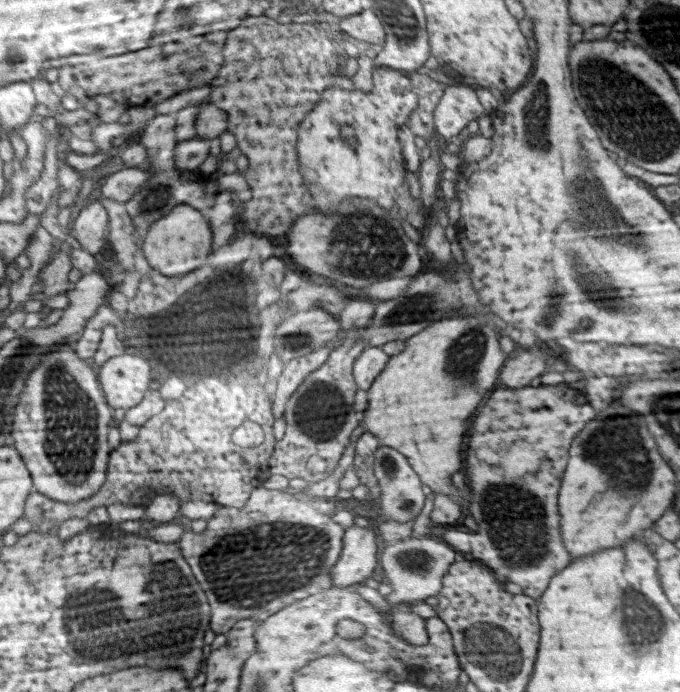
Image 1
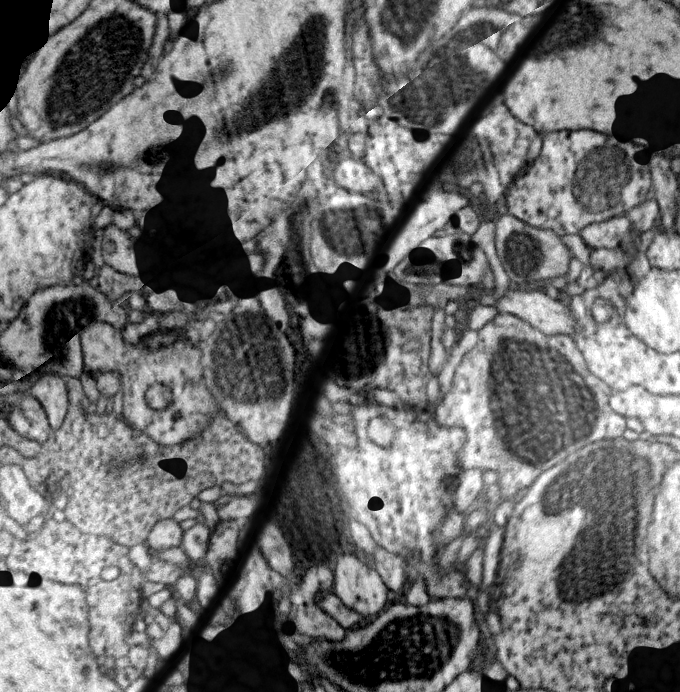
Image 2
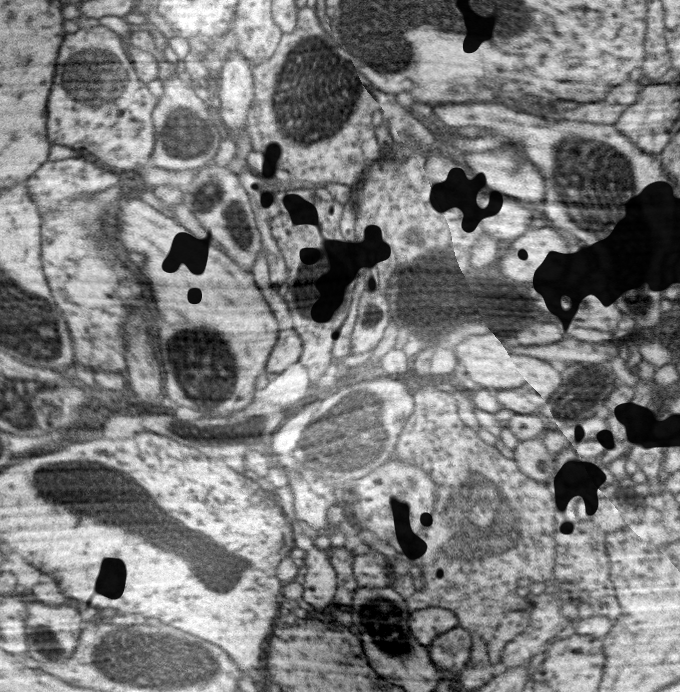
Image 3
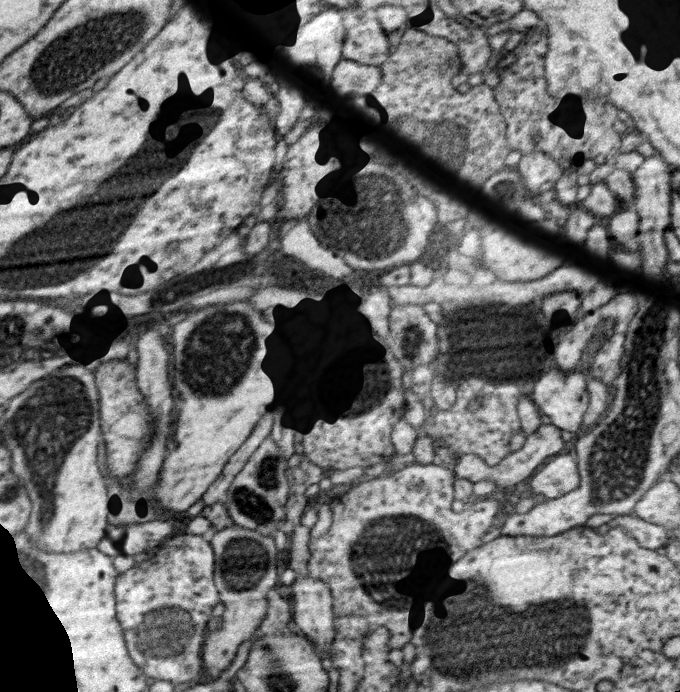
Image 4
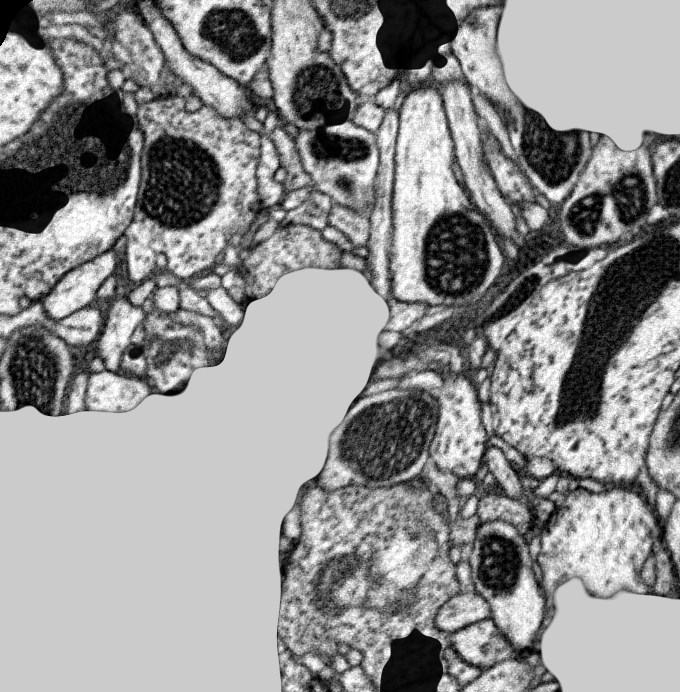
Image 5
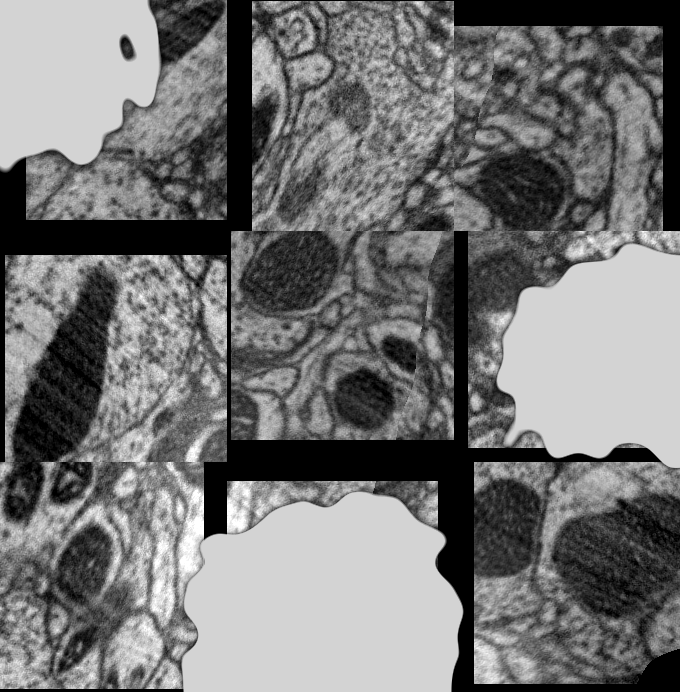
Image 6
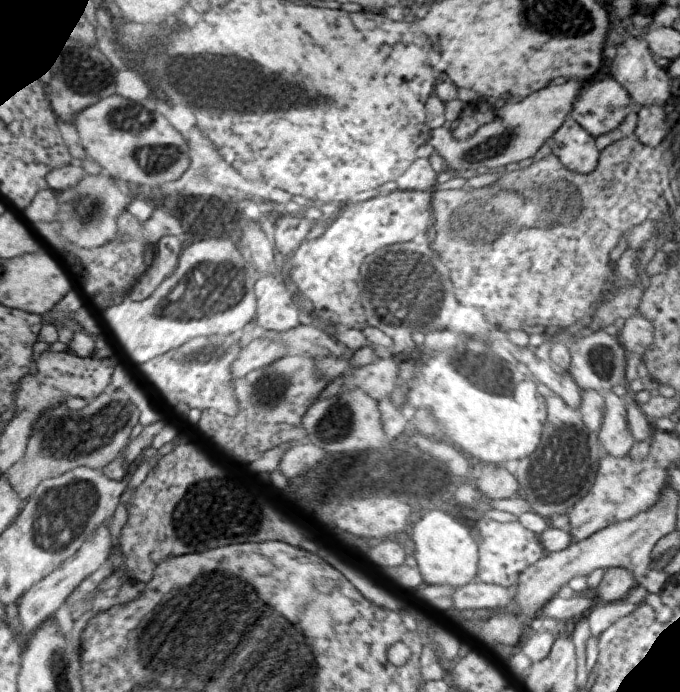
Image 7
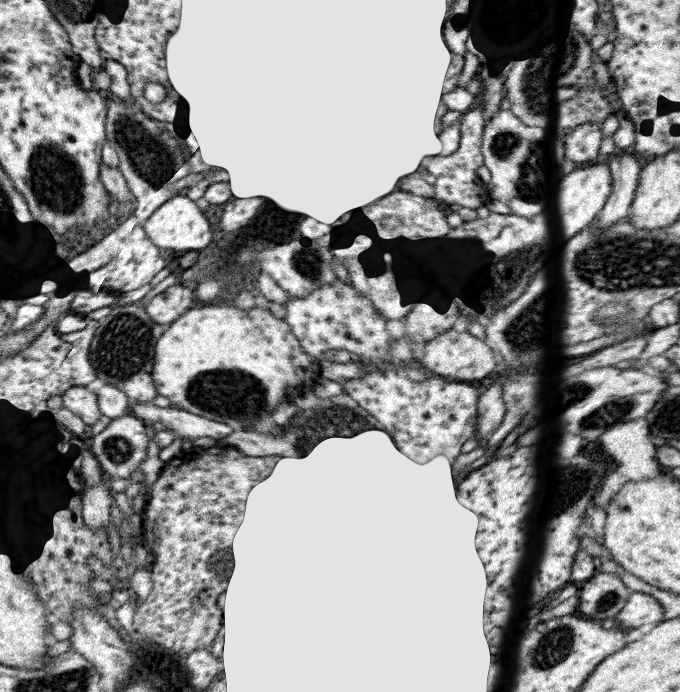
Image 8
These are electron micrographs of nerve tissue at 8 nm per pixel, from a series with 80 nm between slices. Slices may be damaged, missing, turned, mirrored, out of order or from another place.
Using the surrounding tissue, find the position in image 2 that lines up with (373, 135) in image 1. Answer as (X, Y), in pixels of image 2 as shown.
(147, 369)

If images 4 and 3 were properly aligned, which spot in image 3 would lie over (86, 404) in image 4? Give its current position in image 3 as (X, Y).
(53, 323)

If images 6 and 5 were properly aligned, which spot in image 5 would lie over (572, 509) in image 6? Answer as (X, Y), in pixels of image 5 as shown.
(110, 195)

